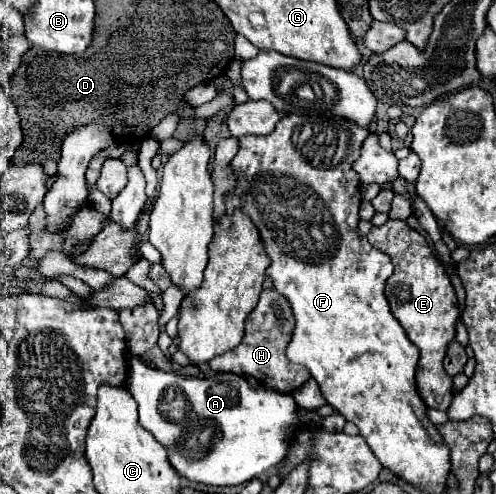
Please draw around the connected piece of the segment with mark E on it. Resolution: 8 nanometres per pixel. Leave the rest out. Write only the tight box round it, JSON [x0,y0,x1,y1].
[367,220,461,410]

